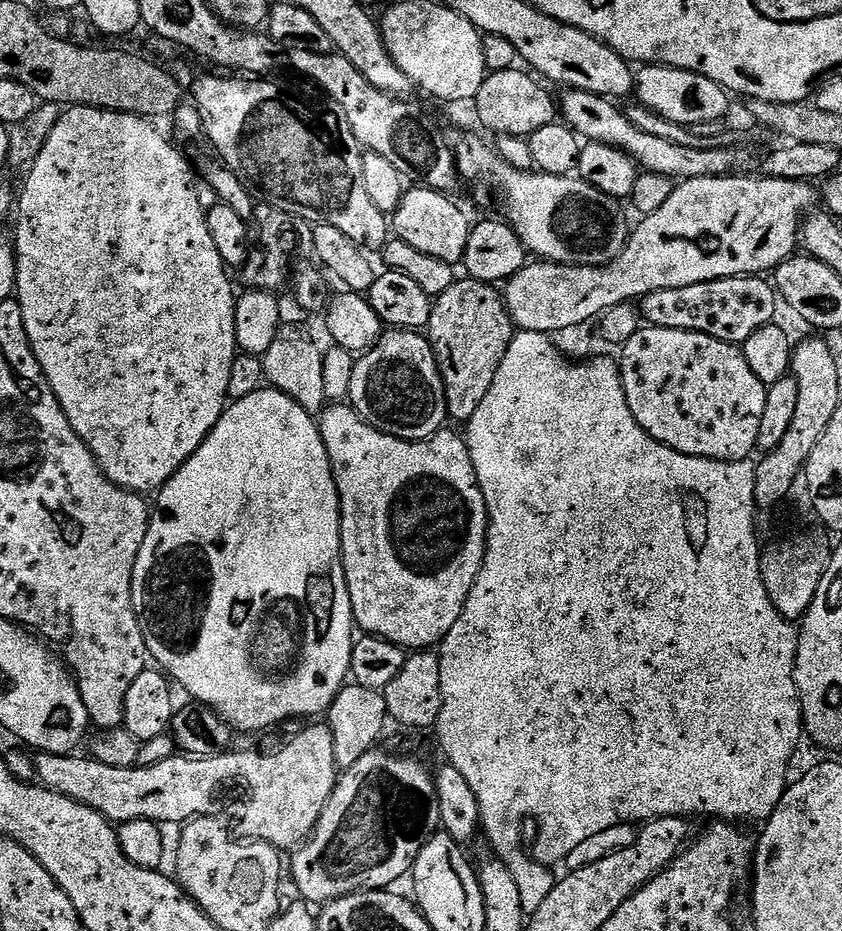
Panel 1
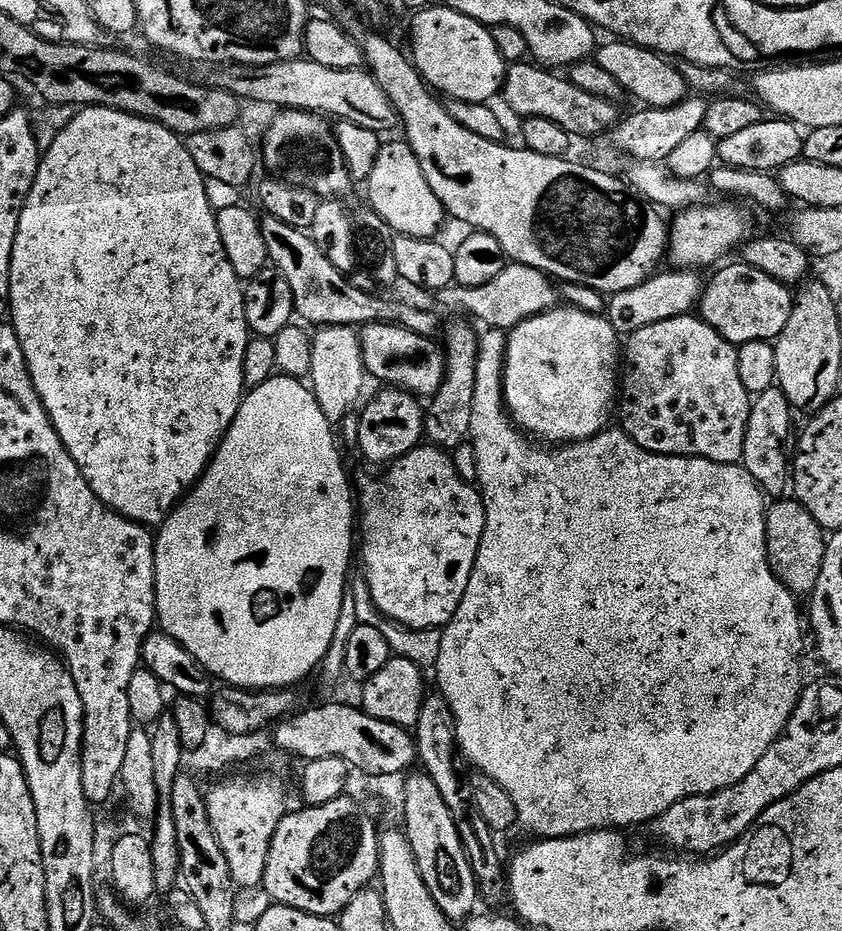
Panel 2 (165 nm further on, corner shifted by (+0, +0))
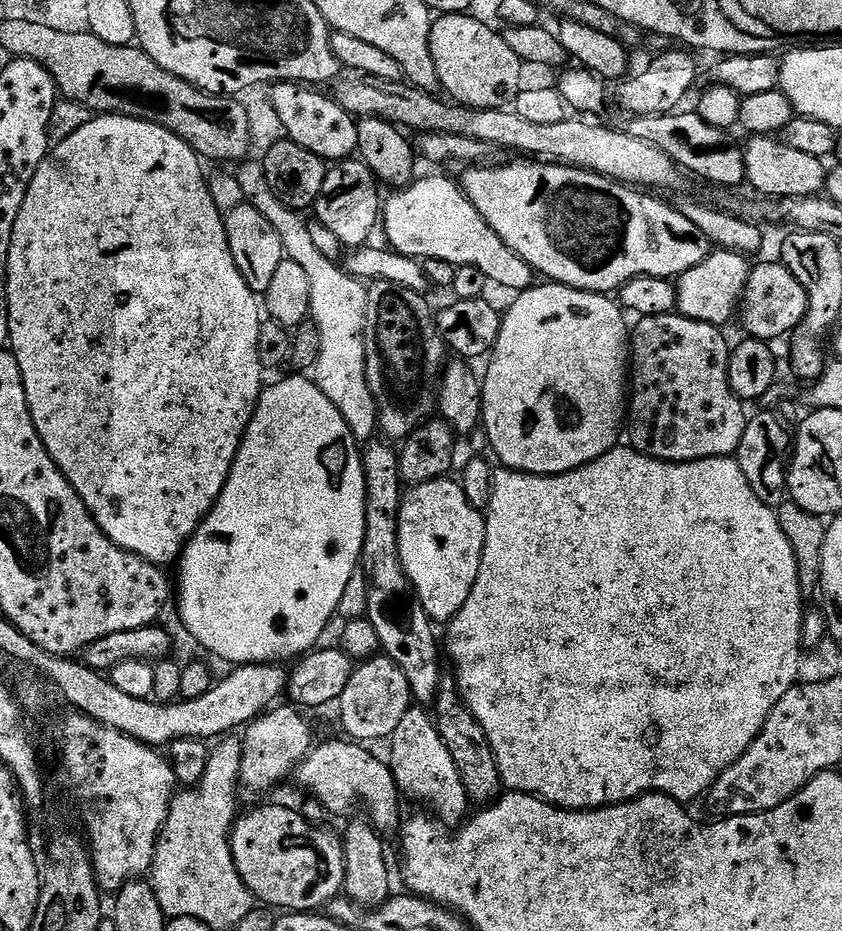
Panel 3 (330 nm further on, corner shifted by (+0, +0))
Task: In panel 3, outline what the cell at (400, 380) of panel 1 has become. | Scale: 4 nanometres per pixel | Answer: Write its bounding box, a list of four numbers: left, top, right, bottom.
[362,438,442,706]

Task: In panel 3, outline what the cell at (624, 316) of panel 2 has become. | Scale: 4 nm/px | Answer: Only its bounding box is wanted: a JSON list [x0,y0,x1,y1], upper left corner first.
[676,249,751,326]

